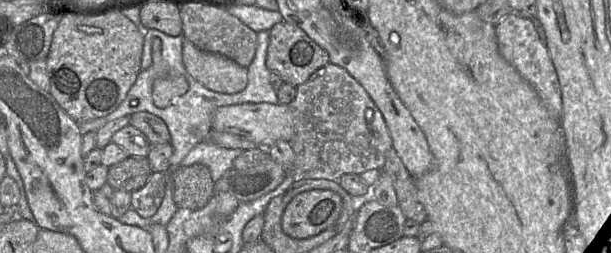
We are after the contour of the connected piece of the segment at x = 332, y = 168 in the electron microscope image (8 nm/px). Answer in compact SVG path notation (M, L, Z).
M329 62L325 67L320 69L308 82L297 86L296 89L297 89L297 93L296 93L295 99L288 105L290 107L290 112L291 112L291 115L292 115L292 119L293 119L293 123L294 123L294 128L295 128L294 137L290 141L292 149L295 152L295 162L294 162L293 172L288 172L288 173L293 173L295 176L299 176L301 178L328 179L328 180L335 180L335 181L337 181L339 183L339 179L340 179L340 177L342 175L345 175L345 174L358 174L358 175L360 175L360 174L362 174L363 172L365 172L367 170L371 170L371 169L379 169L379 170L381 170L383 168L383 166L385 164L386 153L392 147L392 138L390 136L389 130L388 130L387 125L385 123L385 120L384 120L384 118L382 116L382 113L380 112L378 107L375 105L373 100L367 94L365 89L344 68Z

